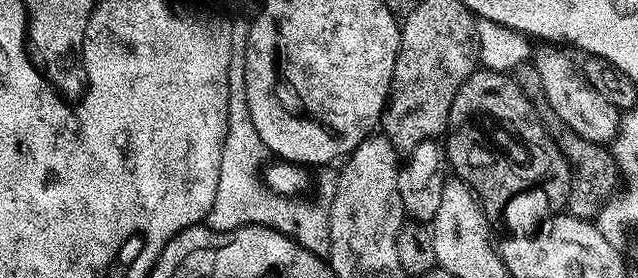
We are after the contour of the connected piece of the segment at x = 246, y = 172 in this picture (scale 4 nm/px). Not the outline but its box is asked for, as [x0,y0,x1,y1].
[206,27,328,258]

